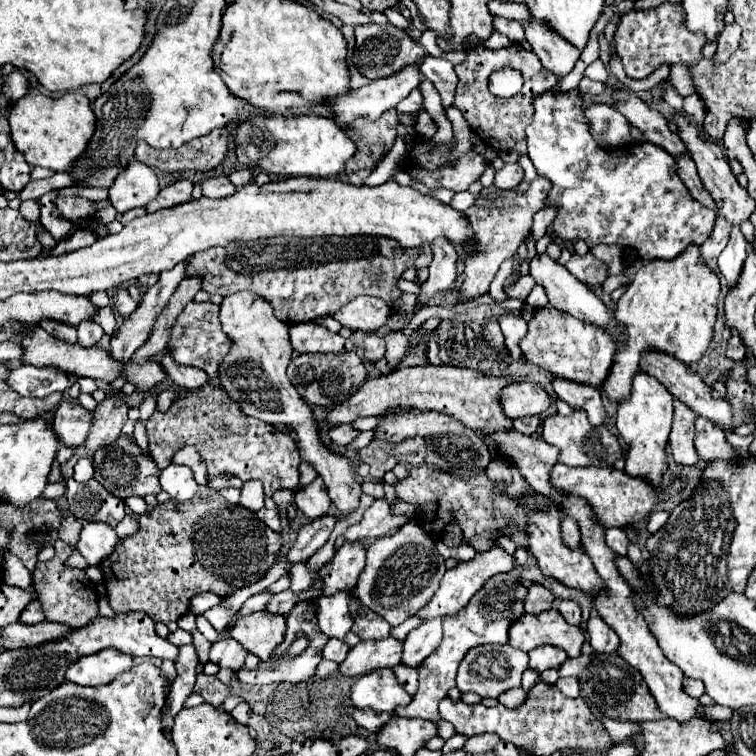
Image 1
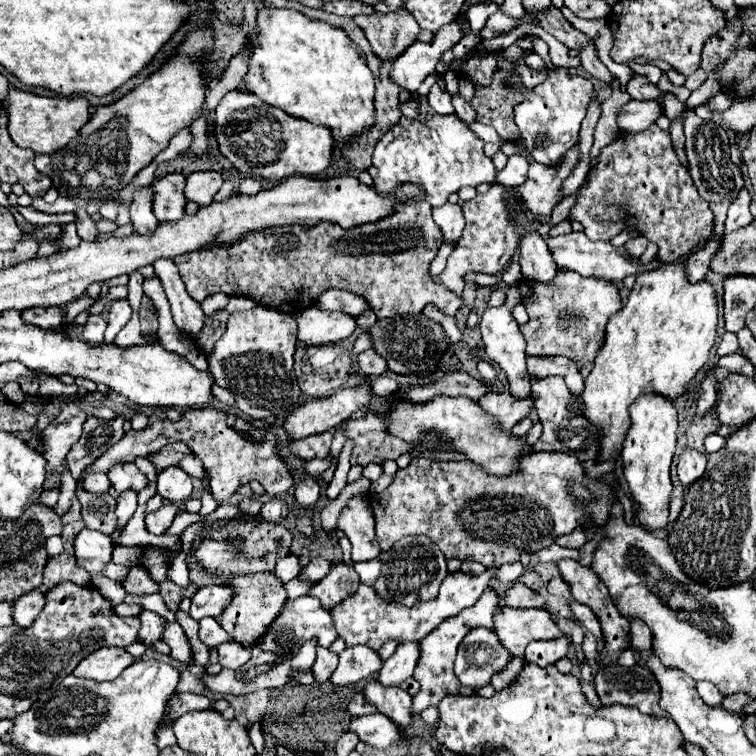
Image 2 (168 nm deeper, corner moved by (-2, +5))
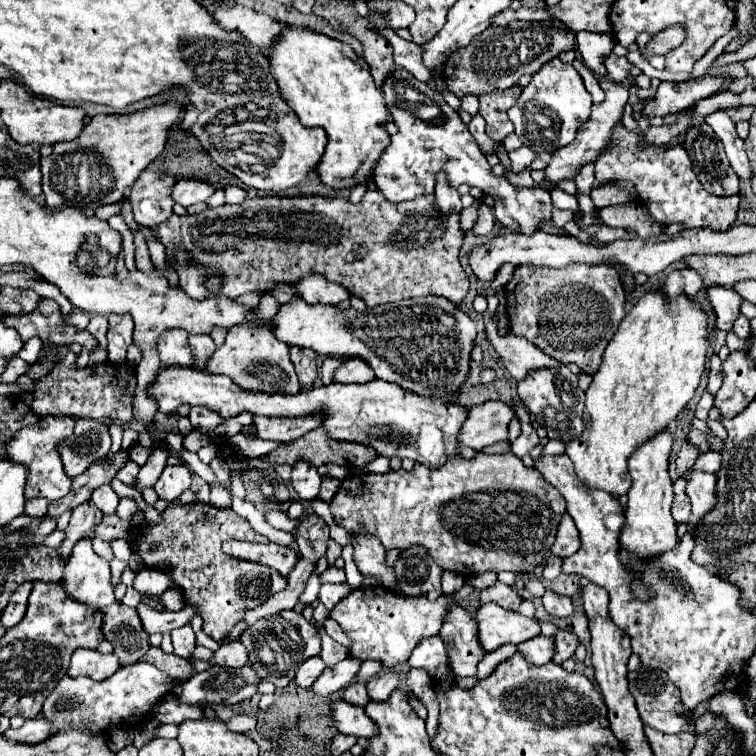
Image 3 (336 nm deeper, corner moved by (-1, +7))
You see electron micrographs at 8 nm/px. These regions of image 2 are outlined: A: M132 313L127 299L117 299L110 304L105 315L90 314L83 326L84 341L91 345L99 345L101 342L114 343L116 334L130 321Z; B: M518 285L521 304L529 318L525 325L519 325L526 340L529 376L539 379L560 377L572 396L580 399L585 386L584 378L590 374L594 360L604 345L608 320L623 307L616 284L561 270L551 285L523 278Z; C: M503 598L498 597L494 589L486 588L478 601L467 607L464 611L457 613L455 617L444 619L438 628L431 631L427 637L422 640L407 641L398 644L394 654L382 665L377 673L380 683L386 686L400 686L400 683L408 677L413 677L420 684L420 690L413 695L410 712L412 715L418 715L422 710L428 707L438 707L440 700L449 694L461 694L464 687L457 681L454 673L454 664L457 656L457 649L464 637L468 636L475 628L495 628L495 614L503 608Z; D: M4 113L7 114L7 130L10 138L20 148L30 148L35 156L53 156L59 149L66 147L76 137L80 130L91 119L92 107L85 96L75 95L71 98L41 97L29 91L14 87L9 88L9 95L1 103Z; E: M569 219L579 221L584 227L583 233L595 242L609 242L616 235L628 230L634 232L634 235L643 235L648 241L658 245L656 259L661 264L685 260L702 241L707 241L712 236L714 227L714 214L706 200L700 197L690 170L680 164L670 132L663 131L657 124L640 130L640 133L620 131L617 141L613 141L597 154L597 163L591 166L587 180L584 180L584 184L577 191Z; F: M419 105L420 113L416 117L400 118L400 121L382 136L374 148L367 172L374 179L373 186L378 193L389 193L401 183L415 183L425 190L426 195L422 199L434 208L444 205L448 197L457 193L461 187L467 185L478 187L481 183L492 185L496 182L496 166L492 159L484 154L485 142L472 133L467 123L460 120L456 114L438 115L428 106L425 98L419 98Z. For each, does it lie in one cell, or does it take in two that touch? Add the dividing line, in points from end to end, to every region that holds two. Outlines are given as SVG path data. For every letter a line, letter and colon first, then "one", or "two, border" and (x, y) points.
A: two, border (105, 314), (106, 328), (105, 341)
B: two, border (526, 356), (566, 356), (575, 364), (583, 378)
C: two, border (421, 640), (419, 642), (419, 657), (412, 671), (413, 676)
D: one
E: one
F: one

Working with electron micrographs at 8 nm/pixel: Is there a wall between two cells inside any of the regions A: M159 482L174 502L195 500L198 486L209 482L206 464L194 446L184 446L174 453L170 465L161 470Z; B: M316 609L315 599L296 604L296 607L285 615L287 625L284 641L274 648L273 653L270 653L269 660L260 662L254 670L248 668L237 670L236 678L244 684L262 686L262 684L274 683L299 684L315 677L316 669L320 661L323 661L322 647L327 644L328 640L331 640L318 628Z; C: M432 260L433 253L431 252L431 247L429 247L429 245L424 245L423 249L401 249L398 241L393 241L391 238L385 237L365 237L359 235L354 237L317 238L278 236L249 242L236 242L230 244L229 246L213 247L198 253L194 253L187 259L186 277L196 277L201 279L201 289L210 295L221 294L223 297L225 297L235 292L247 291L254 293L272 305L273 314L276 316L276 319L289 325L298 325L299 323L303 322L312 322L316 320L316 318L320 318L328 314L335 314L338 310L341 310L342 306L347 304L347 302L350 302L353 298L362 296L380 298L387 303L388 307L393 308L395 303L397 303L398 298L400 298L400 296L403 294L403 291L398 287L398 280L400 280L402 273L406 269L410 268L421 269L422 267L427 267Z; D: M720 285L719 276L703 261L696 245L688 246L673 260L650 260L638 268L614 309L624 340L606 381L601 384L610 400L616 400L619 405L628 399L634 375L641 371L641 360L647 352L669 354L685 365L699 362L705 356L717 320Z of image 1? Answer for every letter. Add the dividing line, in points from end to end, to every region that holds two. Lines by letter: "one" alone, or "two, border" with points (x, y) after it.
A: two, border (171, 463), (185, 465), (199, 484)
B: one
C: one
D: one

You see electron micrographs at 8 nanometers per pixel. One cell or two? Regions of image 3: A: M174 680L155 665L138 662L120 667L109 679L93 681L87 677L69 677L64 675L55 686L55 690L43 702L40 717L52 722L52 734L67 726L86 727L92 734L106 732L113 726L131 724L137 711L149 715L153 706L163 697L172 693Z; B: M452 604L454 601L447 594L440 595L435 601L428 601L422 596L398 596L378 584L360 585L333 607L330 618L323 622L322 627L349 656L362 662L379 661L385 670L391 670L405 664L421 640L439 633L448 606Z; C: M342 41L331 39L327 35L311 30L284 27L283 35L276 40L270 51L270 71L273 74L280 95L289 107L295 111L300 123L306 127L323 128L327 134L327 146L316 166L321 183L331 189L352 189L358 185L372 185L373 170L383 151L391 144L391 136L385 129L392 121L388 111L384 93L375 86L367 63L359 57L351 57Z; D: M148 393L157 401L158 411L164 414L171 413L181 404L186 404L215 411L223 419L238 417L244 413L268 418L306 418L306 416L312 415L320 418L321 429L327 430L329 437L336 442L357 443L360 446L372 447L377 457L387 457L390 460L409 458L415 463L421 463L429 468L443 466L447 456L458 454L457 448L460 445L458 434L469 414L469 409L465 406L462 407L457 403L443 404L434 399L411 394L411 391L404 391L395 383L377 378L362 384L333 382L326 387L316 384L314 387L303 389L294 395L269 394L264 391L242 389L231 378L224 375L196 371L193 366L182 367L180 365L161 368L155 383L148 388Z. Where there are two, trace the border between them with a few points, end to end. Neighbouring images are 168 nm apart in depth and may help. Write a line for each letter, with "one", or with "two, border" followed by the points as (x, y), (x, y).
A: one
B: two, border (330, 618), (336, 622), (350, 641), (350, 652)
C: one
D: one

